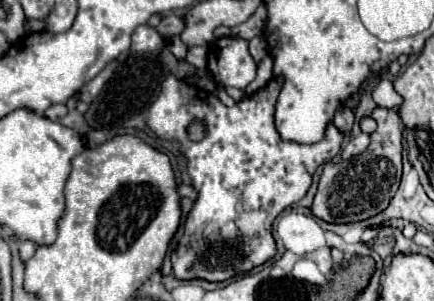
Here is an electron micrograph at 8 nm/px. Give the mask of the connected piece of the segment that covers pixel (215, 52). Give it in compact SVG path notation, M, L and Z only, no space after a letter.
M237 37L217 39L209 47L207 67L219 85L241 89L245 89L255 79L257 71L257 63L247 49L247 41Z

